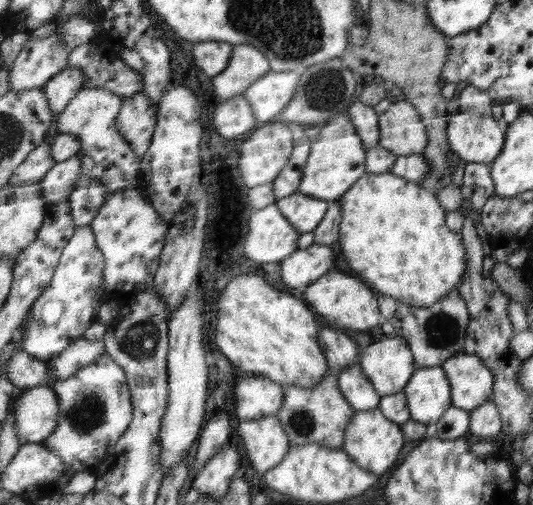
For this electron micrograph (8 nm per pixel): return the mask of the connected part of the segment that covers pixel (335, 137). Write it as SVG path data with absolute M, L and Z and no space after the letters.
M347 114L335 117L316 131L296 192L331 202L349 191L367 172L367 146Z

